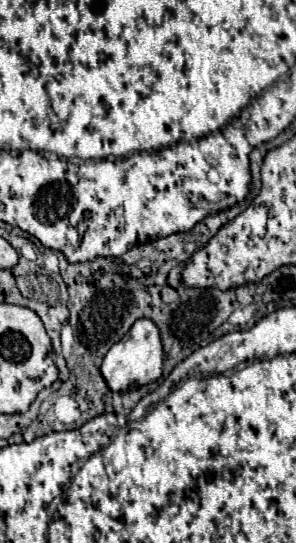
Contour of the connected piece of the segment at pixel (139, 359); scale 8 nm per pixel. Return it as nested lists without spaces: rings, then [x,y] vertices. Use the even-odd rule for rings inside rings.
[[[140,318],[134,322],[130,332],[108,350],[100,372],[108,382],[110,390],[120,392],[120,390],[128,390],[130,386],[144,386],[152,380],[158,380],[162,376],[162,364],[164,364],[164,350],[162,350],[158,326],[148,318]]]

